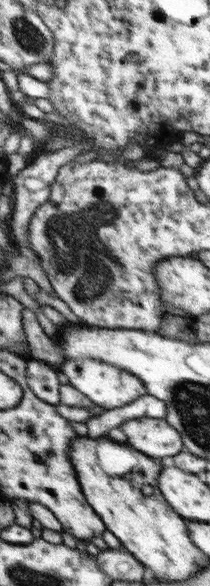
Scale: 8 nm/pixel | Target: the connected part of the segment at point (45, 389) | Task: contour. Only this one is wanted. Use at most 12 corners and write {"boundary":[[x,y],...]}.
{"boundary":[[30,357],[32,389],[45,402],[63,403],[59,367]]}

